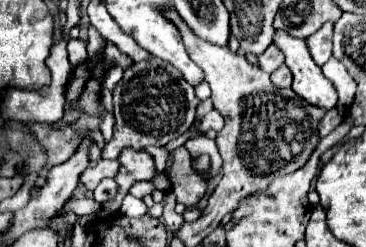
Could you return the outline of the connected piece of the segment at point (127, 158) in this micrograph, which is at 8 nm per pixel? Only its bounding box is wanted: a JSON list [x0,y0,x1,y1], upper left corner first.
[101,148,155,212]

